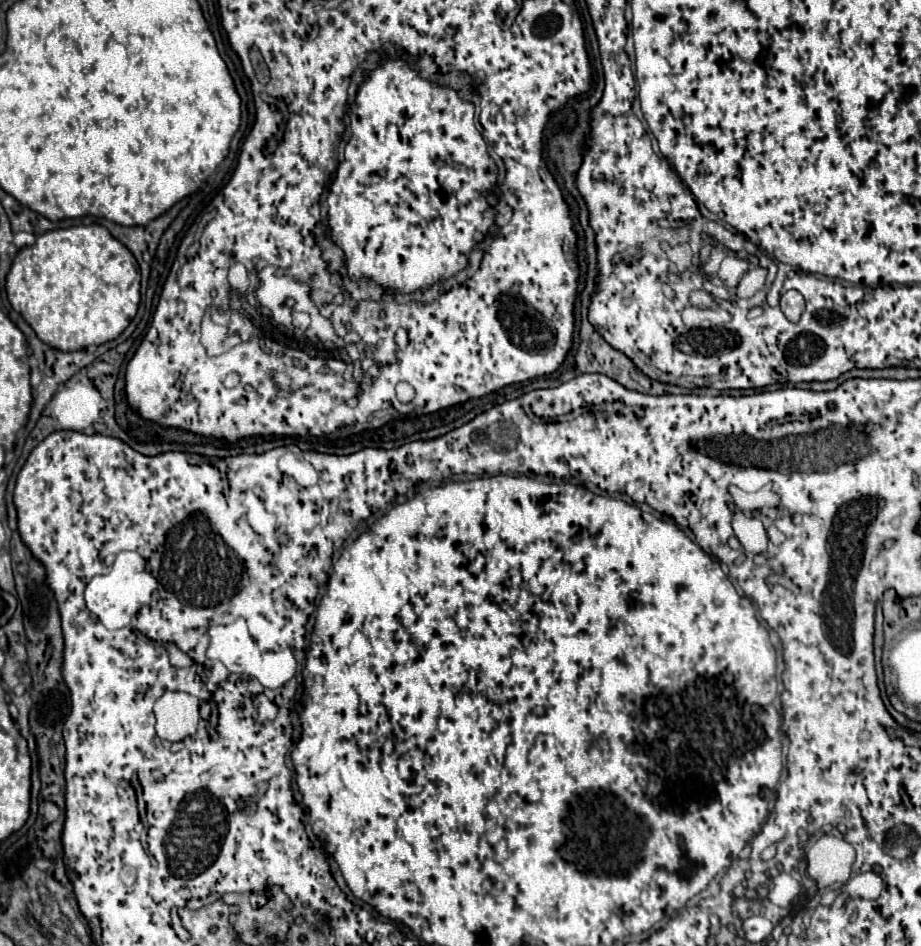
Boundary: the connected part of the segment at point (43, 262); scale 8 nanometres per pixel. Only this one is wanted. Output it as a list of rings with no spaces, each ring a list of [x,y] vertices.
[[[98,224],[50,230],[36,236],[32,246],[18,252],[6,276],[6,292],[12,308],[34,328],[36,336],[62,352],[98,346],[118,338],[130,324],[140,302],[140,272],[132,252]]]

